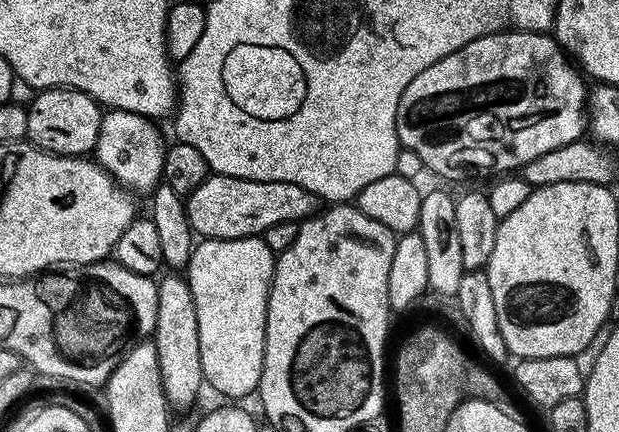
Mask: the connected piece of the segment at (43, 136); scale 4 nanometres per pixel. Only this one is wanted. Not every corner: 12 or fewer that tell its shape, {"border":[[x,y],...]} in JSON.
{"border":[[42,89],[29,142],[52,155],[98,145],[103,108],[87,91]]}

